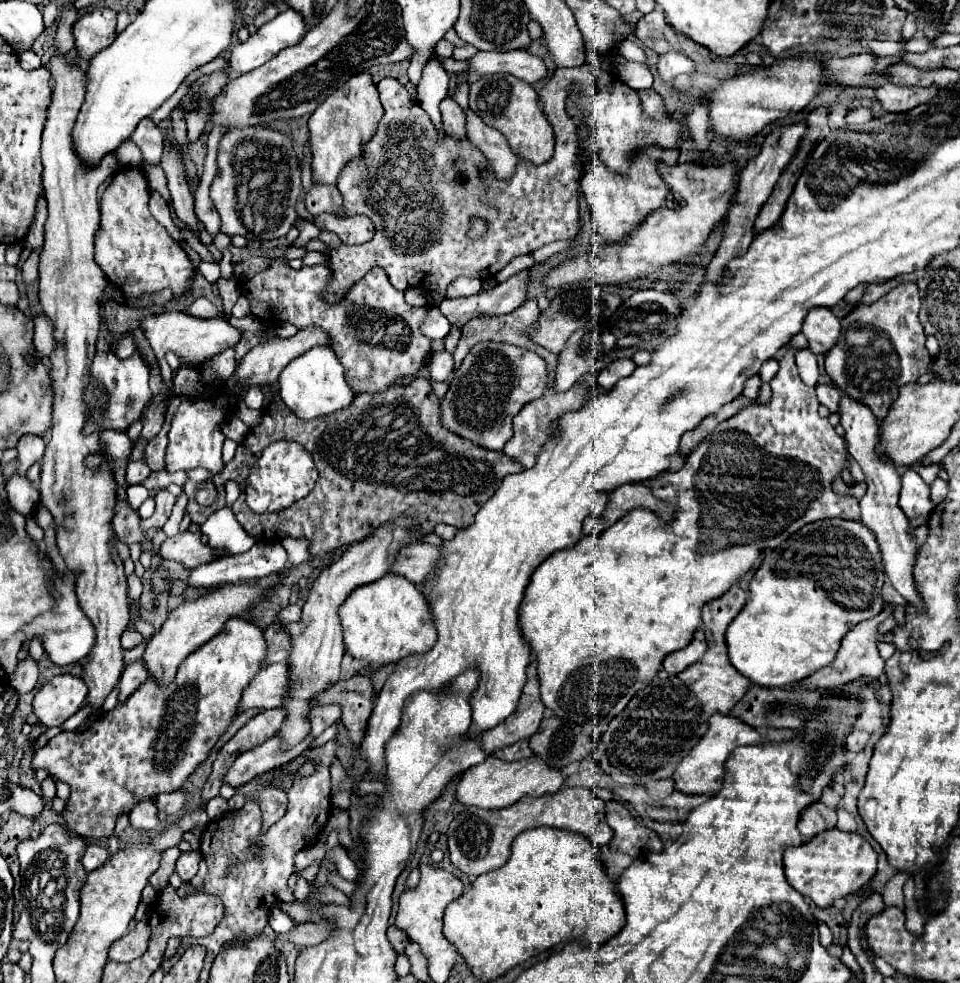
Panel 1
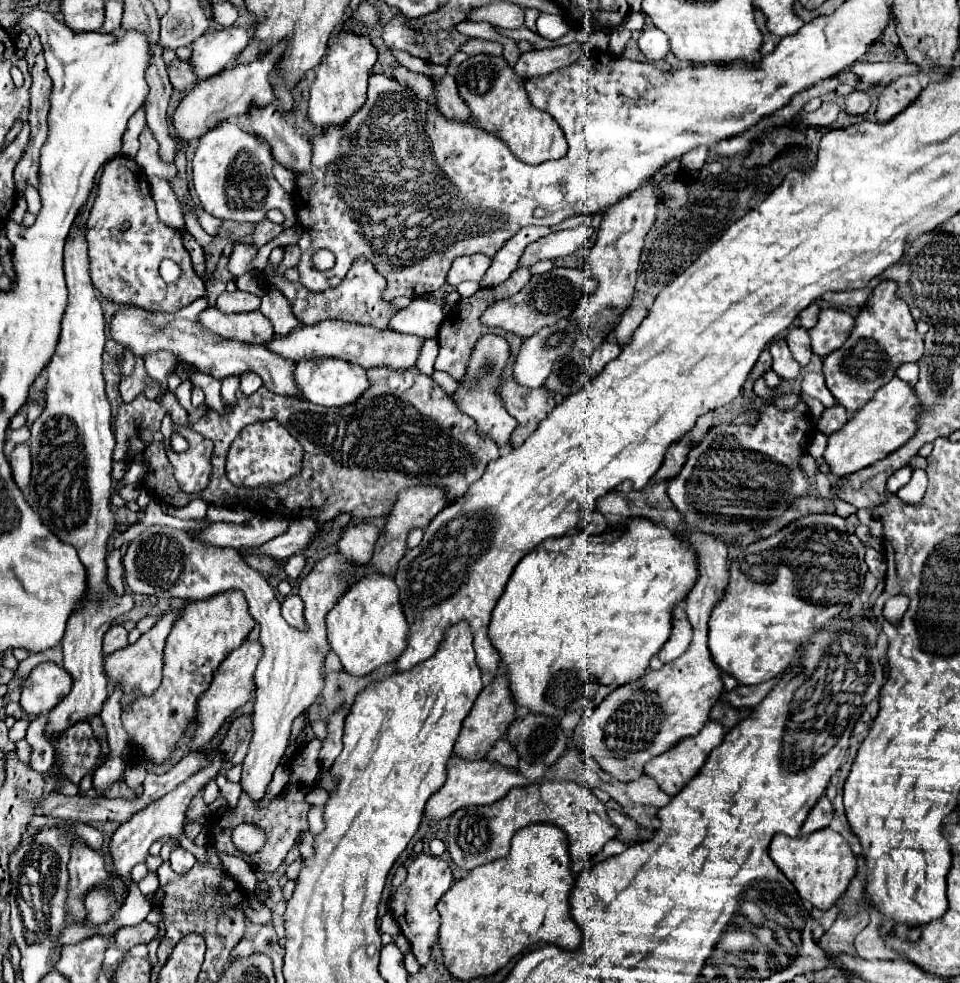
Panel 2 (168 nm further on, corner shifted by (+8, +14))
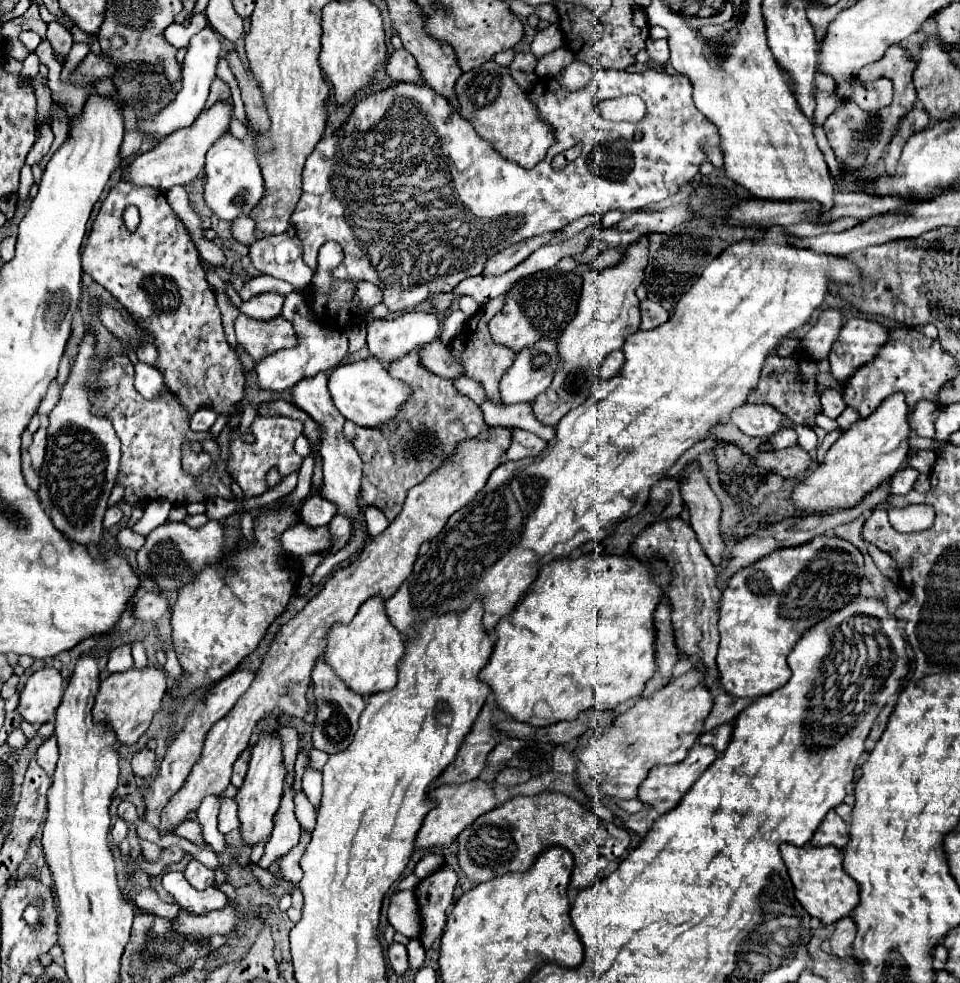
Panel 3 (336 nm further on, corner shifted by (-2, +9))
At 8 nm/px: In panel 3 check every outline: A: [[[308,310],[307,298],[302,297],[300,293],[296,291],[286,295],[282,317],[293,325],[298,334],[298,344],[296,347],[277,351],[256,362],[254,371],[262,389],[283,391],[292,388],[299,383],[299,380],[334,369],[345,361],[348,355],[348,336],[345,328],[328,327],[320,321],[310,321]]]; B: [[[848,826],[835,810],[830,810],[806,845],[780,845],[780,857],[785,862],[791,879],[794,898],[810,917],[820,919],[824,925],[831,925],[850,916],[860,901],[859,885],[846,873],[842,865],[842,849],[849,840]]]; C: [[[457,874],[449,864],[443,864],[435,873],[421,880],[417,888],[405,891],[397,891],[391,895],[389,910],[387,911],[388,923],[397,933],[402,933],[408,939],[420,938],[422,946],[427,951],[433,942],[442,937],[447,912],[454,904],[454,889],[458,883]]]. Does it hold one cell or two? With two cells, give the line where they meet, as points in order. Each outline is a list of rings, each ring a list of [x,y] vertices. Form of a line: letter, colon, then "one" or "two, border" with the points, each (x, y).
A: one
B: two, border (808, 843), (813, 846), (832, 845), (841, 850)
C: two, border (414, 889), (417, 912), (421, 917), (420, 937)

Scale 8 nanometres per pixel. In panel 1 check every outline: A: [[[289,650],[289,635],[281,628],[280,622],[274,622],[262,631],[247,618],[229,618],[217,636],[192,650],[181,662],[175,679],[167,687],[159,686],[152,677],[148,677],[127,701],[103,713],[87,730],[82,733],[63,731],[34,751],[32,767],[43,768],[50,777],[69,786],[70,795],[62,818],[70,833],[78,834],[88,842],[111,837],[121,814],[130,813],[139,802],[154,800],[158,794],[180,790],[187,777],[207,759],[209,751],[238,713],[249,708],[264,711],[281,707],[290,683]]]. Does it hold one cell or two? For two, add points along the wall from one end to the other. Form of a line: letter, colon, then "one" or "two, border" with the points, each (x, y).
A: two, border (264, 631), (266, 654), (259, 665), (259, 669), (240, 694), (238, 712)

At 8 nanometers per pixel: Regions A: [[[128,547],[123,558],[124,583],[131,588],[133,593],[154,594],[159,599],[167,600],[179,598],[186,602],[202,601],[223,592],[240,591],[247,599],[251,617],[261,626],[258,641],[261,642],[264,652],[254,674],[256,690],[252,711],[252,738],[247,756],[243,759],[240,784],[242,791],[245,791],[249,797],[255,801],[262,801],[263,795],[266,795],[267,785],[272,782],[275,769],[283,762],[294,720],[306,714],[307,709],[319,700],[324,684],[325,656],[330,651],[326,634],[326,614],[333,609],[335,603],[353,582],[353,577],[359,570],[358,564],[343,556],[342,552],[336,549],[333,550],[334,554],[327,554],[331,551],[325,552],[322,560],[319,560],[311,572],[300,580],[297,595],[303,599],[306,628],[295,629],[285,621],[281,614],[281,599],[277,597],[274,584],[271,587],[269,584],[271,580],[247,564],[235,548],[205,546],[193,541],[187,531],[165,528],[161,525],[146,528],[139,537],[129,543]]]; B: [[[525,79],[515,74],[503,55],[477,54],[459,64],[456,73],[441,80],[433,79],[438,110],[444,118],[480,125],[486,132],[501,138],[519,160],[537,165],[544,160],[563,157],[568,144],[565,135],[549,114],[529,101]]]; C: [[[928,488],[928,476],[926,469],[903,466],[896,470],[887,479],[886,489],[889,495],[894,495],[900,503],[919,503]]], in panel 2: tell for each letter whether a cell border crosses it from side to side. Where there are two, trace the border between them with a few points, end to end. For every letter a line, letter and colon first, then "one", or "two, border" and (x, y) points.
A: one
B: two, border (453, 74), (458, 94), (467, 105), (473, 121)
C: two, border (913, 469), (910, 479), (893, 494)

